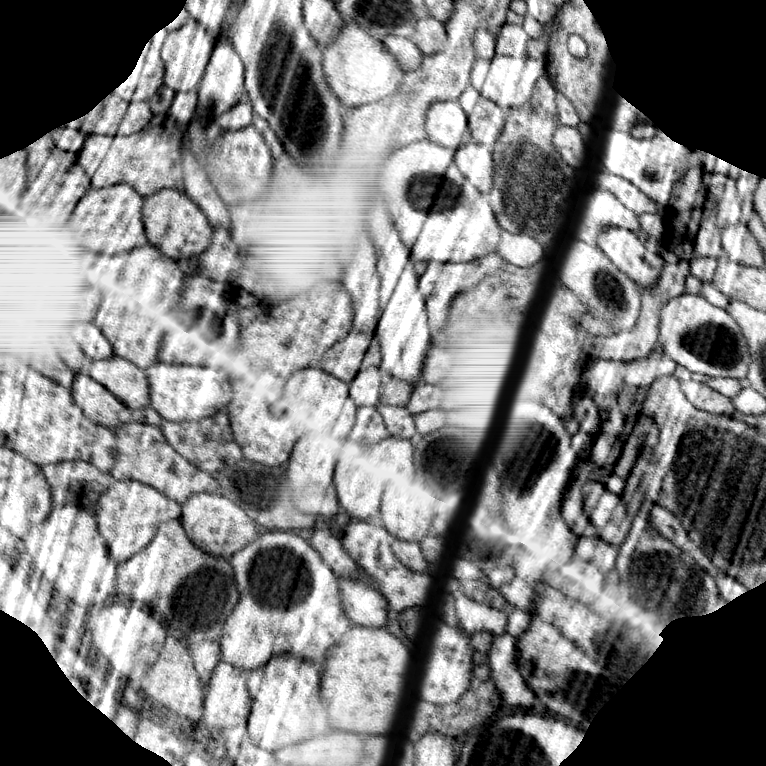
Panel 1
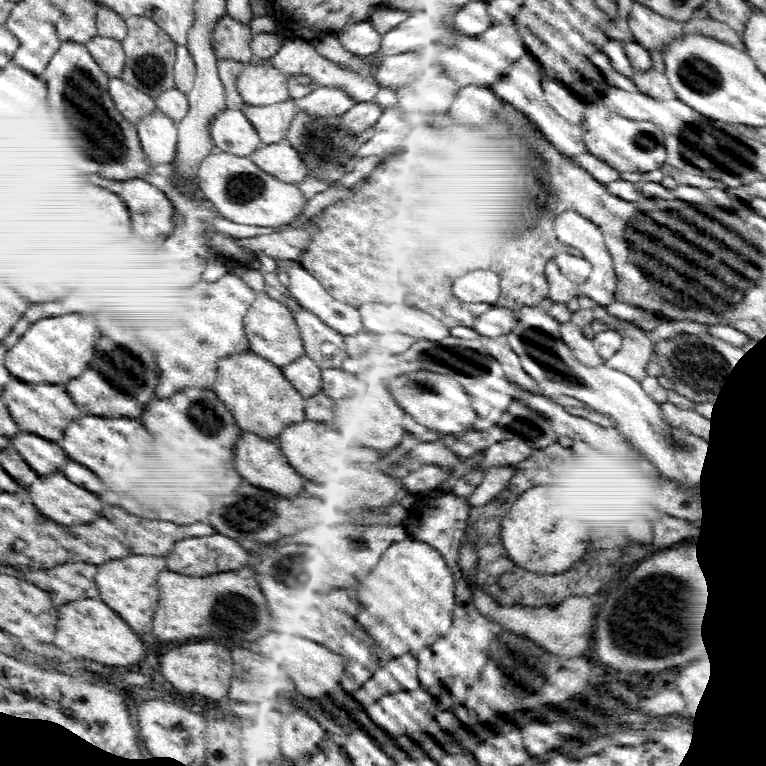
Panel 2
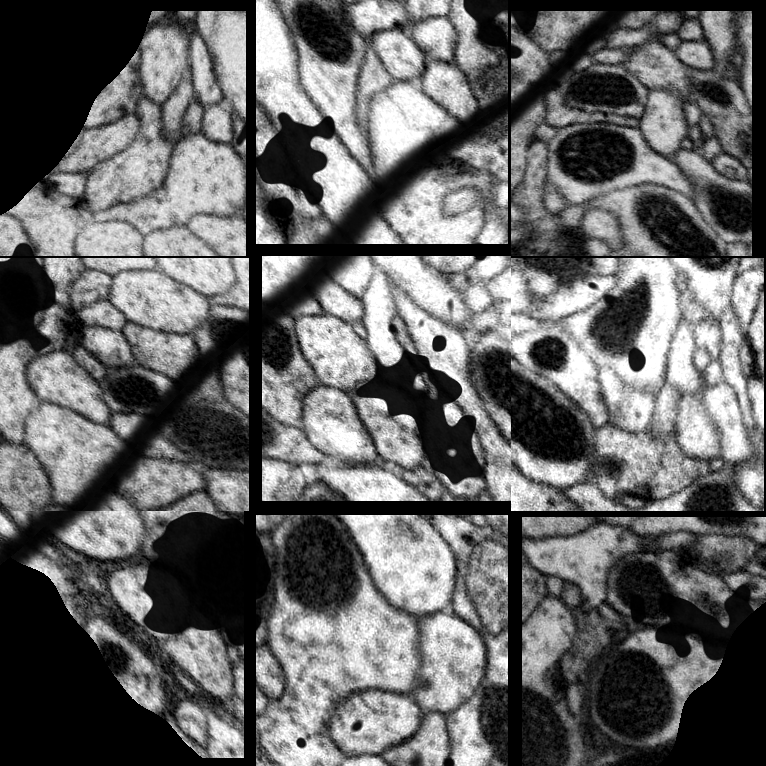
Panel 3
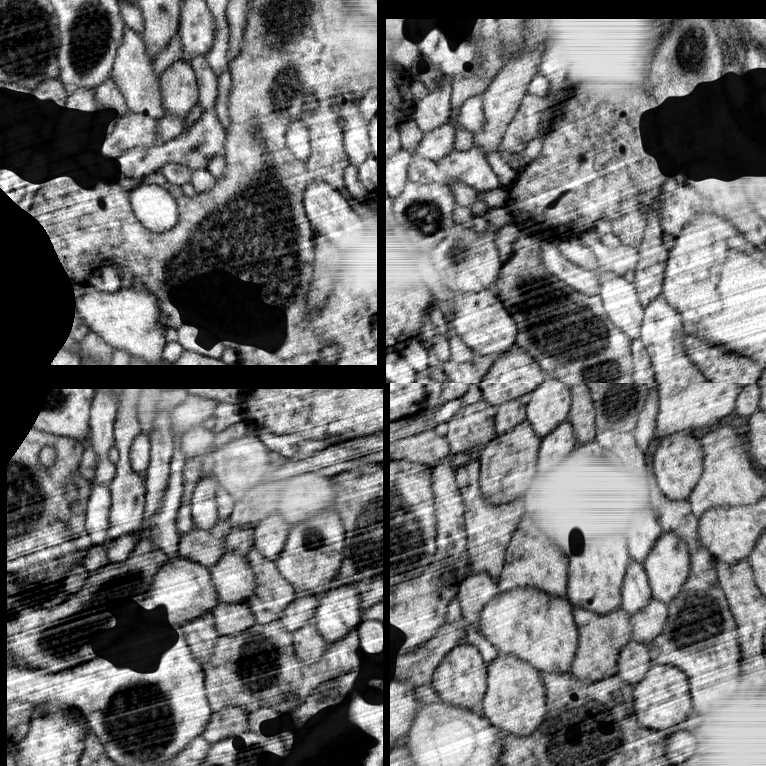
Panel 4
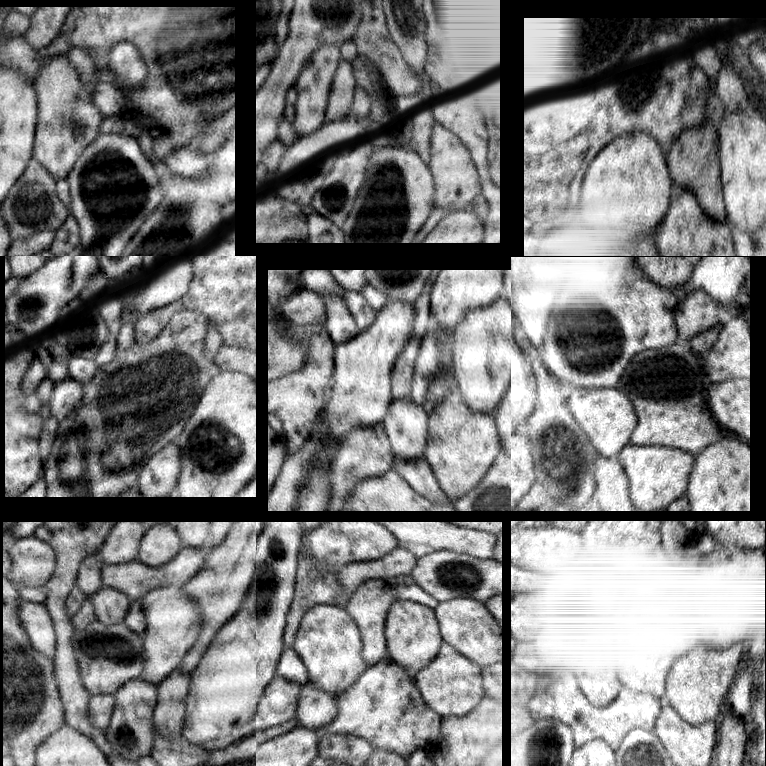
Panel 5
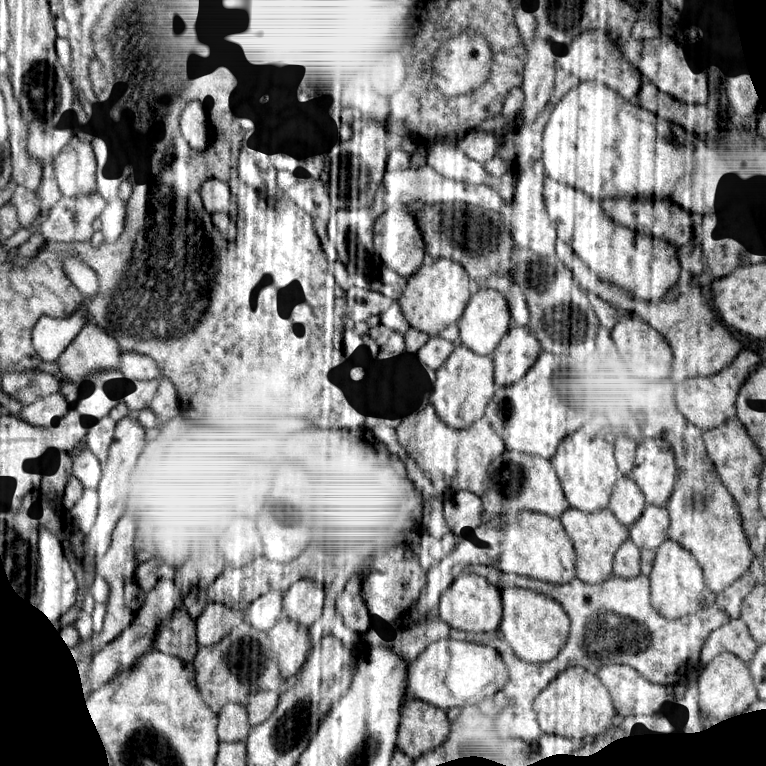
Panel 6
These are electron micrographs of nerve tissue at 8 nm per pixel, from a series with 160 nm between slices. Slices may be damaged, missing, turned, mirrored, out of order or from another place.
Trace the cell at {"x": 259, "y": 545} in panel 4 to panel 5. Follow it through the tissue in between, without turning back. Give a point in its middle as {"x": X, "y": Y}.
{"x": 159, "y": 545}

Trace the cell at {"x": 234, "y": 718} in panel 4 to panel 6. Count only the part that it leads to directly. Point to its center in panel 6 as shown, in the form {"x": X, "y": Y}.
{"x": 234, "y": 725}

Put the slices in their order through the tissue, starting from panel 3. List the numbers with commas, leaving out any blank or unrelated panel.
3, 5, 1, 2, 6, 4

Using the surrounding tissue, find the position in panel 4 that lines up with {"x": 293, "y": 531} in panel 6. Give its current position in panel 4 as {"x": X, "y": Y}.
{"x": 313, "y": 553}

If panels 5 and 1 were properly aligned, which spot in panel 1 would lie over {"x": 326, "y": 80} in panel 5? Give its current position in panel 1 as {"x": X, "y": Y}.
{"x": 611, "y": 522}

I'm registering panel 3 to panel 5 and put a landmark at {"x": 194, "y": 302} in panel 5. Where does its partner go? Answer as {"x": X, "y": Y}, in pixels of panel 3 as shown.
{"x": 516, "y": 189}

